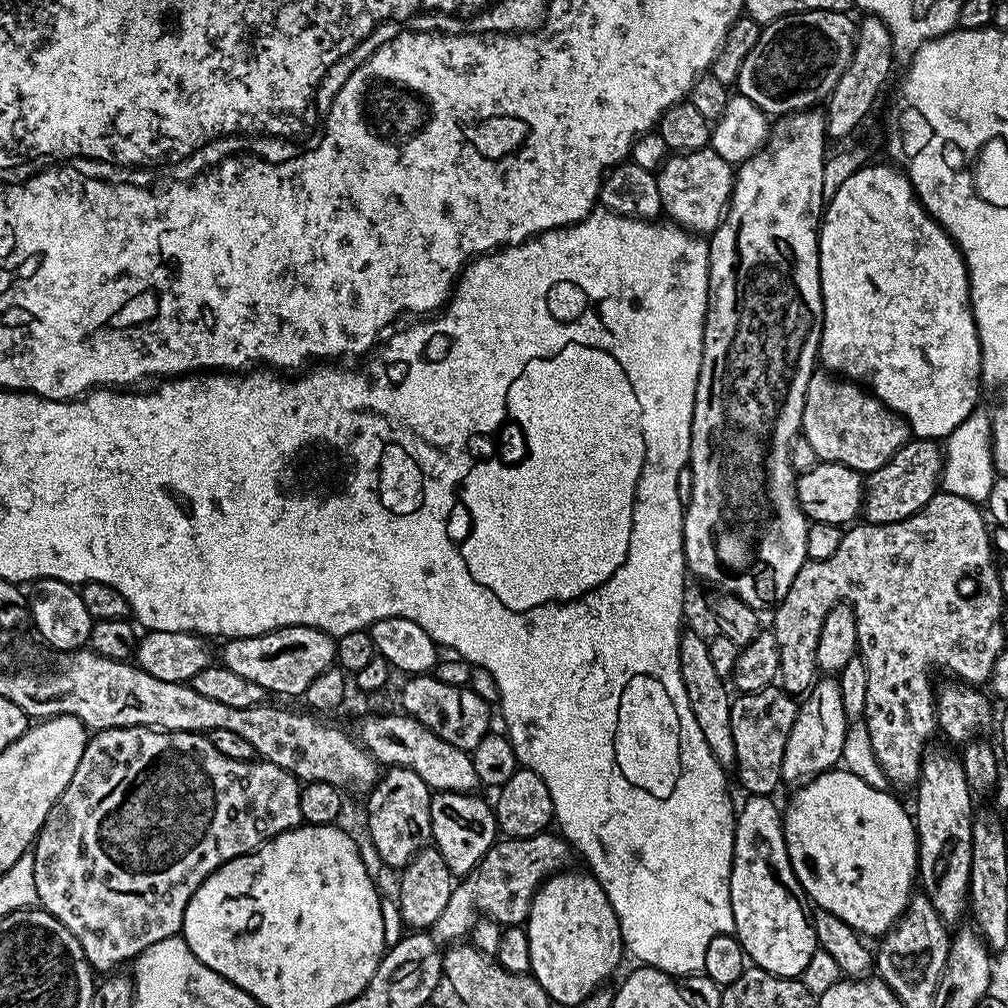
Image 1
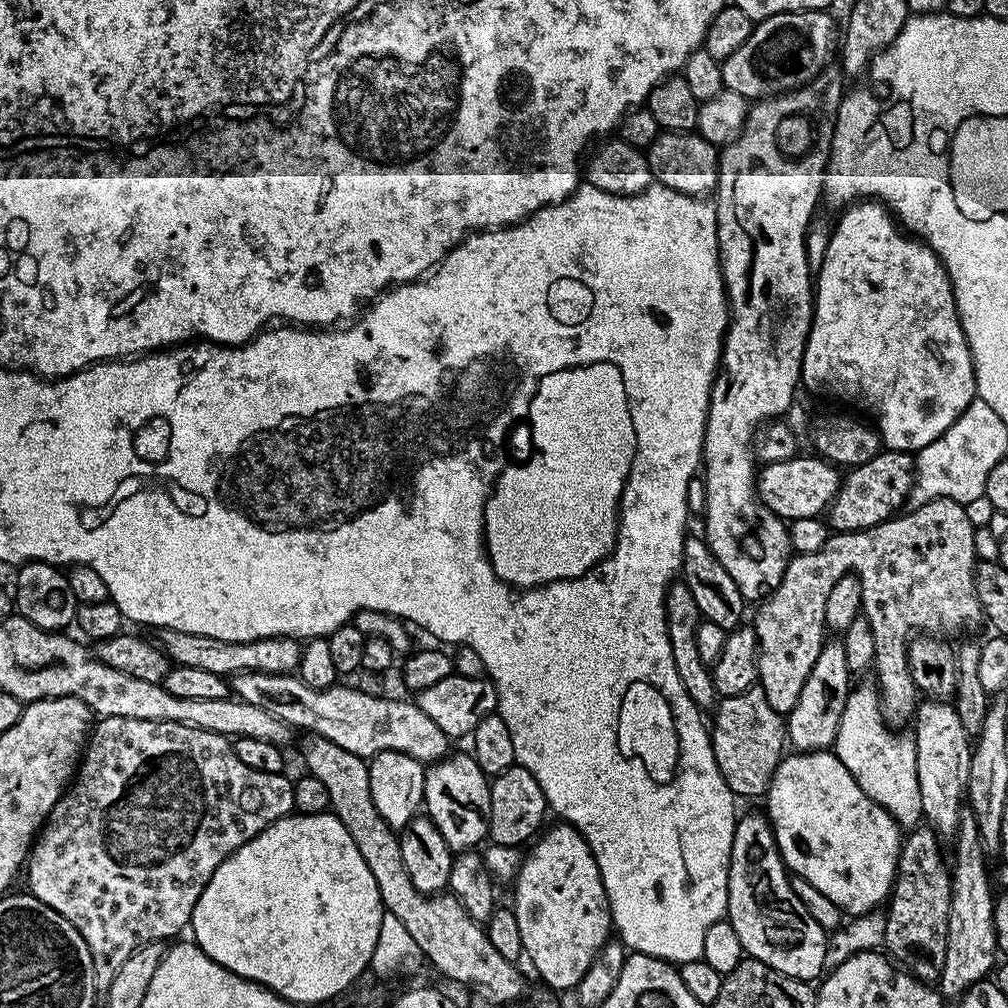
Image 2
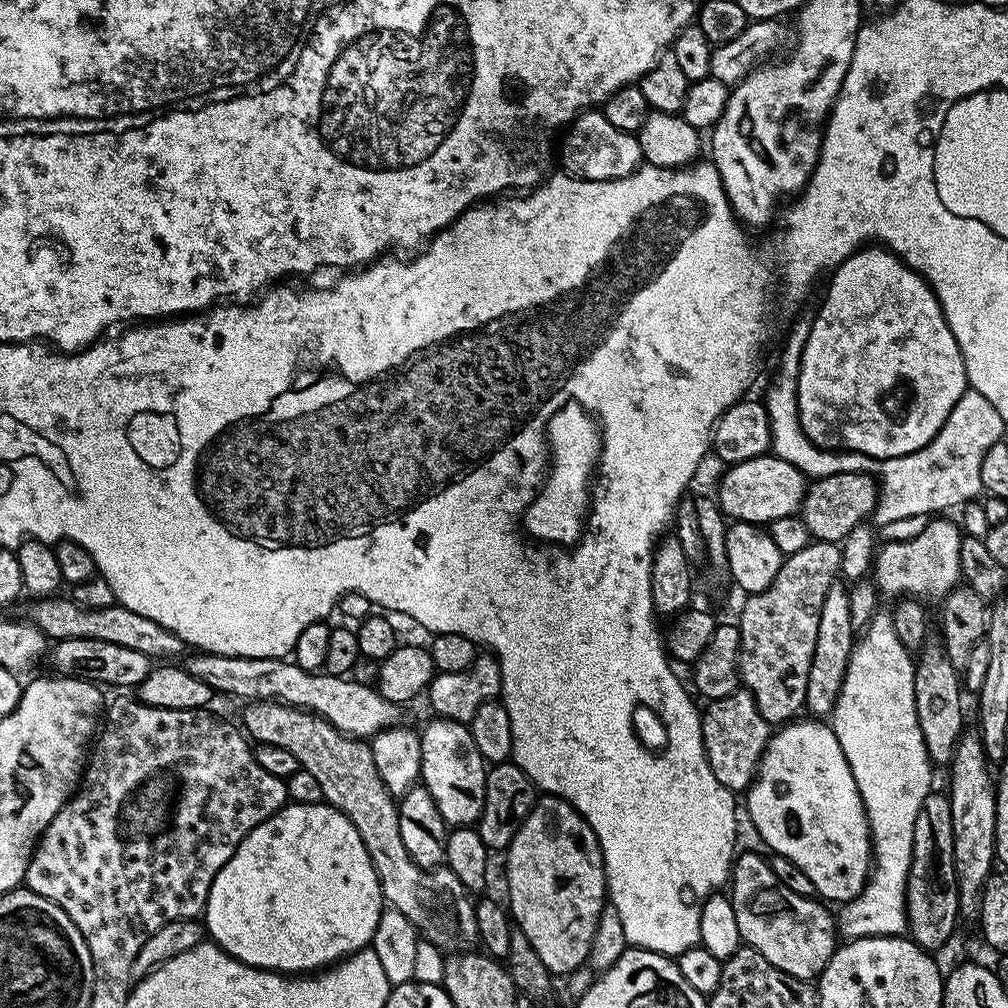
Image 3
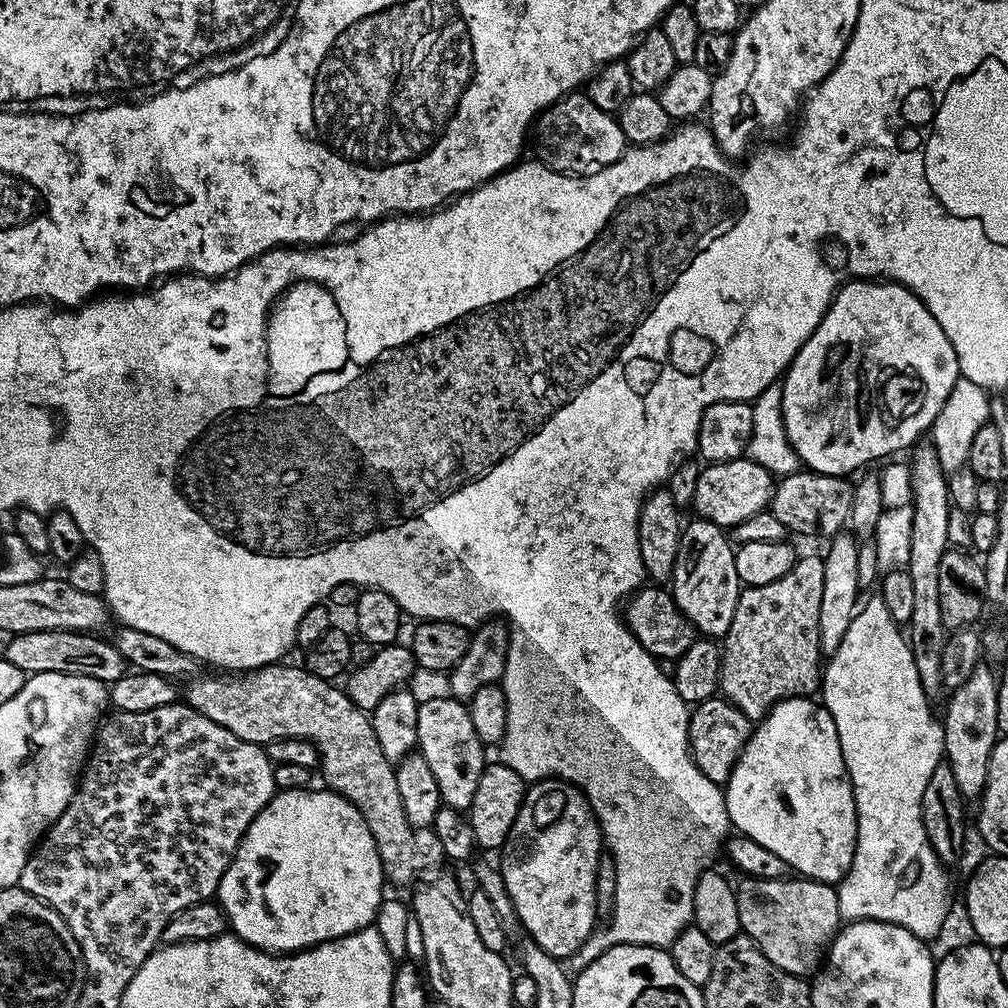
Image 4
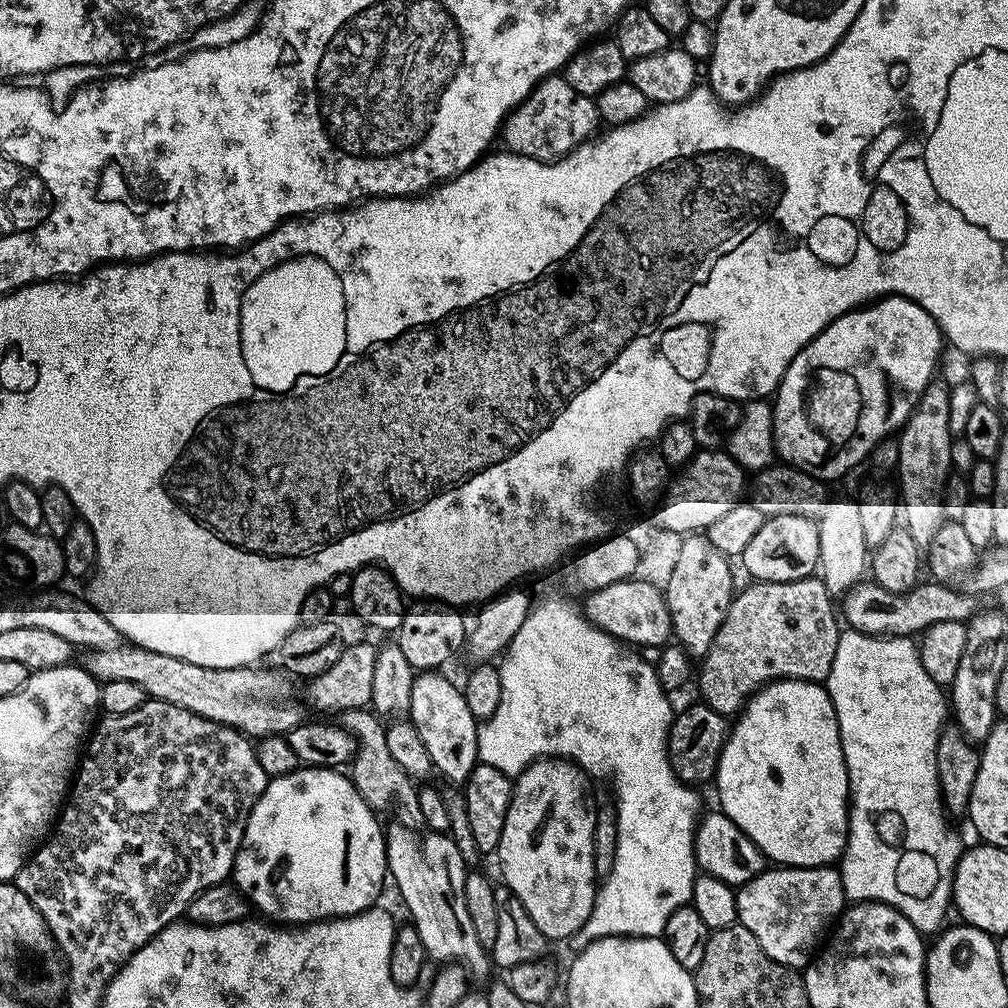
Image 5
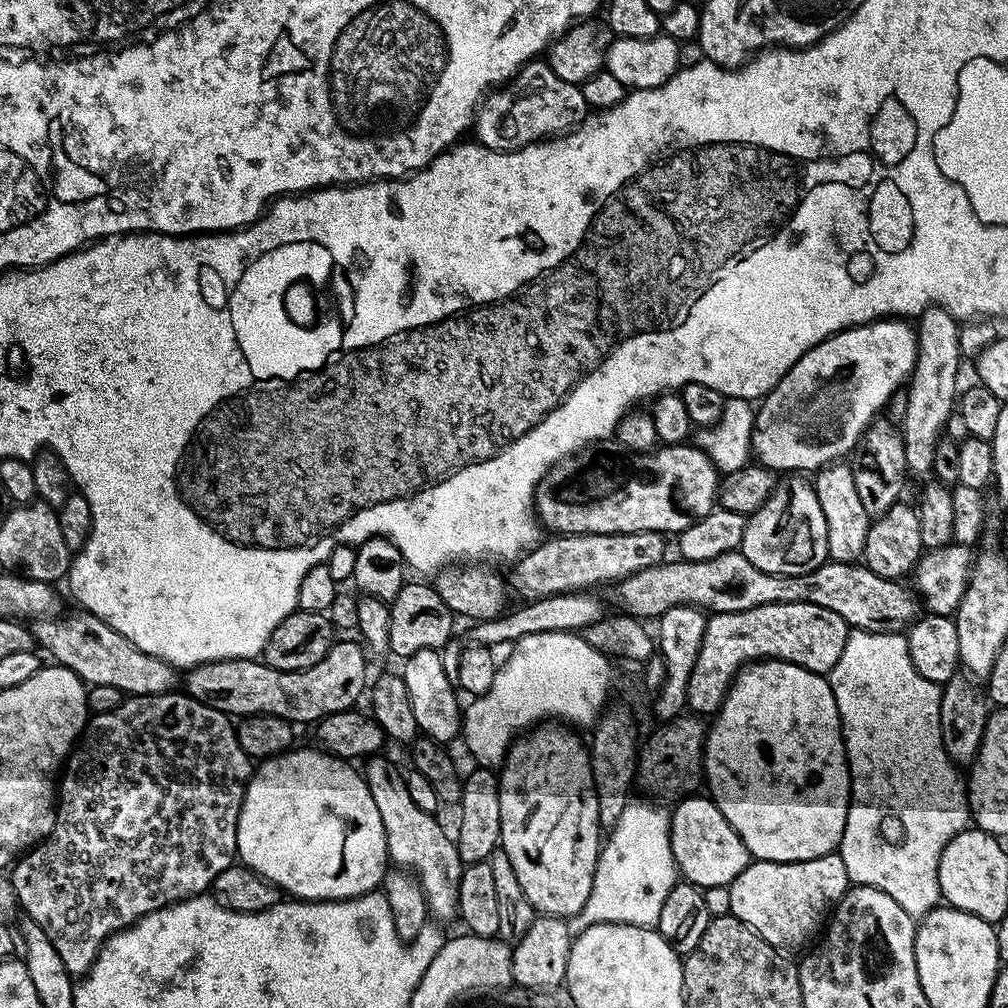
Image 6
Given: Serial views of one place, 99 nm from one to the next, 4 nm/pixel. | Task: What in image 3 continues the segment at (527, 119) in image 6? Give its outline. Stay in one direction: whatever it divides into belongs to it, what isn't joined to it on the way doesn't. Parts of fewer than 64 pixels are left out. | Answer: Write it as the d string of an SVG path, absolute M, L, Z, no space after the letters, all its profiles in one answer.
M589 110L580 113L563 133L558 144L558 164L567 175L580 180L602 182L626 178L641 167L640 141L633 133L618 130L618 126L604 117L603 111Z

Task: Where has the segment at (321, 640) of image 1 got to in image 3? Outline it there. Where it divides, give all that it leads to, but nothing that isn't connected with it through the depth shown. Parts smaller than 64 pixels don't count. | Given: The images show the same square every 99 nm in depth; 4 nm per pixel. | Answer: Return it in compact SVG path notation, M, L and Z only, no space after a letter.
M57 594L36 598L31 601L32 605L28 608L27 623L32 624L40 633L47 636L49 641L94 638L98 642L115 642L118 646L127 646L129 650L138 650L149 658L176 658L172 656L185 655L186 645L183 640L177 638L170 630L163 628L158 622L142 614L134 614L134 610L118 602L102 610L90 610L77 604L71 598L63 600L62 597L63 595Z

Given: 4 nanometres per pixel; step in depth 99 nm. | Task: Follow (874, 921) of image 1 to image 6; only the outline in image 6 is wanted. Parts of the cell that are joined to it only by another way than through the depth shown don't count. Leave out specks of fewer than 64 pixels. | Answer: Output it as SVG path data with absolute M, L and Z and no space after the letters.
M757 660L740 669L732 681L732 689L726 694L724 704L711 721L704 742L704 780L710 798L722 810L726 822L734 826L738 838L746 842L746 850L757 860L770 862L802 862L822 858L837 851L840 839L846 830L848 801L850 799L850 777L848 775L848 758L844 755L844 734L840 726L838 706L834 702L832 685L821 673L811 672L797 664L785 660Z

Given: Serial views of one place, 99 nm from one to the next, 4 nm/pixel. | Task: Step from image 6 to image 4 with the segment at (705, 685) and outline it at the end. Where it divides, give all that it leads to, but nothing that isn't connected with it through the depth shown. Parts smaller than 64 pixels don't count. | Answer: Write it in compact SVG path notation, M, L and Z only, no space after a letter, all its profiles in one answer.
M801 555L796 561L796 565L789 572L782 574L774 582L766 582L762 586L748 586L741 591L738 598L738 610L734 610L734 622L730 622L730 630L722 638L722 651L720 654L720 686L719 695L728 700L746 718L753 722L759 722L764 719L764 715L770 711L779 700L789 700L795 696L813 695L812 691L818 688L818 669L822 664L822 653L820 651L820 635L818 634L818 606L822 606L822 582L824 581L824 561L819 555L804 556Z

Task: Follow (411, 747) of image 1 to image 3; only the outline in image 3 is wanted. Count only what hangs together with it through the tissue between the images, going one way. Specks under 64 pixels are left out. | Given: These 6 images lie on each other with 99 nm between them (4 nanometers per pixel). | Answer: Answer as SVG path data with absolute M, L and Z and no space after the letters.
M202 651L192 655L196 656L189 655L183 661L183 671L198 678L198 682L206 682L214 694L237 696L243 702L269 700L289 704L292 708L305 708L353 738L371 738L383 728L395 728L401 723L401 705L382 698L375 687L343 676L307 672L292 658L246 658Z

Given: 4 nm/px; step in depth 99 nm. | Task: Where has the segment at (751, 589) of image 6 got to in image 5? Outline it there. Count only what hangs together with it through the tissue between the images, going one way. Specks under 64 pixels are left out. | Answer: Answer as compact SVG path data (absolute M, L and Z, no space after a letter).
M926 580L917 584L910 591L904 593L904 595L898 595L890 594L888 590L883 590L874 582L861 582L853 587L851 591L844 594L840 602L842 603L842 606L840 605L840 612L843 621L845 618L849 623L847 625L853 631L865 633L868 636L907 636L910 638L923 633L923 631L933 625L934 622L971 621L972 617L981 611L981 597L974 592L966 594L958 591L960 590L951 585L939 584L933 580Z

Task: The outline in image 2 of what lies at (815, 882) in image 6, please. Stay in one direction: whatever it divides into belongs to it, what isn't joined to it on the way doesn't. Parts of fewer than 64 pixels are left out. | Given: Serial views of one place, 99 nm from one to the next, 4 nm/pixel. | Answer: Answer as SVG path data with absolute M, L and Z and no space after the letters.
M763 811L748 812L745 816L743 813L737 819L730 858L726 919L734 926L745 953L782 974L815 981L815 976L819 977L825 971L824 959L830 936L825 928L818 926L810 910L798 902L790 873L772 836L772 826Z

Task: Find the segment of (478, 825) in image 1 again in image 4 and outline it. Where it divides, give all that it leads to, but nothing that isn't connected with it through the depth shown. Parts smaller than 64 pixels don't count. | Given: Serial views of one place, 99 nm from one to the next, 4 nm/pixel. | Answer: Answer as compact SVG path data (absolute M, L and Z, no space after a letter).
M443 695L420 704L416 743L438 782L441 801L457 810L466 810L473 802L478 778L486 763L486 748L481 744L478 734L474 734L467 703L451 695Z

